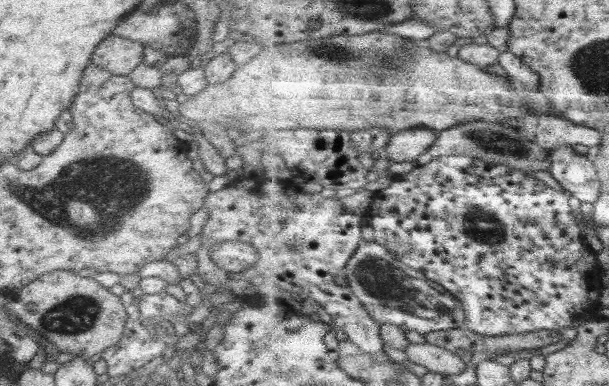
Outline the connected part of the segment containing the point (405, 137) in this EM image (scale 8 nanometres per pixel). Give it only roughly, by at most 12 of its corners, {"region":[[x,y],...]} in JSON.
{"region":[[439,132],[393,134],[385,152],[393,162],[419,162]]}

